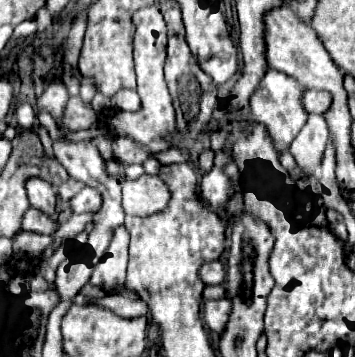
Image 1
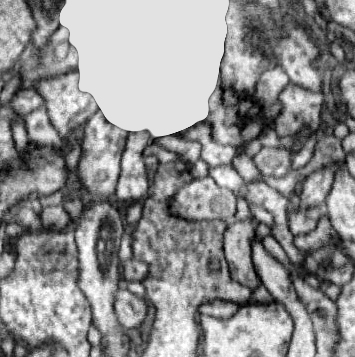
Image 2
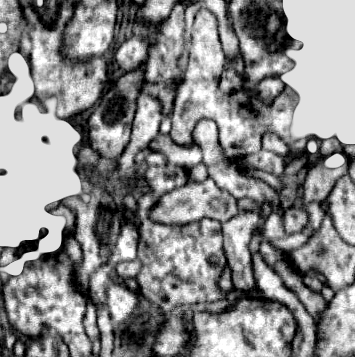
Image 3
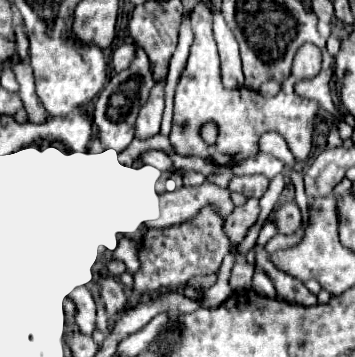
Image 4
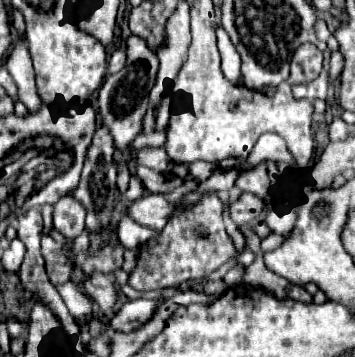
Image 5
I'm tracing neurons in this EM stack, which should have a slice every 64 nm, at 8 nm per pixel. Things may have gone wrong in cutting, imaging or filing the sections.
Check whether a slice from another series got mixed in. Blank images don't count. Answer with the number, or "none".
none

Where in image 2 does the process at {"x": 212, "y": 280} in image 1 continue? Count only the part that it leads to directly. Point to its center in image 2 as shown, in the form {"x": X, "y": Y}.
{"x": 133, "y": 270}

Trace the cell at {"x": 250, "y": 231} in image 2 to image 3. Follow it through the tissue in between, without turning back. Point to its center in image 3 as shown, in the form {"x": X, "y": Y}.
{"x": 238, "y": 231}

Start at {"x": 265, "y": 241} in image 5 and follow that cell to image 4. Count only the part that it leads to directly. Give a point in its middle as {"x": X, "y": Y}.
{"x": 279, "y": 241}

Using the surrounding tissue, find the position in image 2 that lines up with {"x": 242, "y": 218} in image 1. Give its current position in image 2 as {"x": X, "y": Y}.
{"x": 112, "y": 218}

